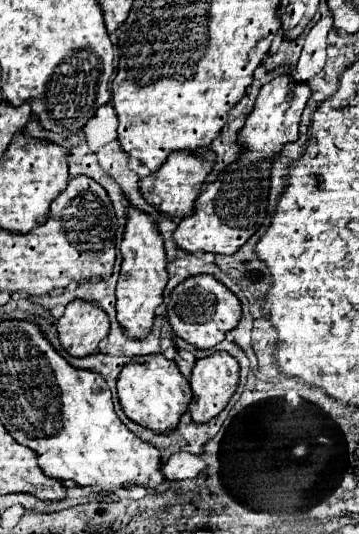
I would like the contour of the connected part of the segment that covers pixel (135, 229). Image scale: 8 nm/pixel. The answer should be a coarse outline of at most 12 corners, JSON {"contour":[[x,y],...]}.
{"contour":[[127,206],[117,320],[145,338],[167,284],[151,214]]}

